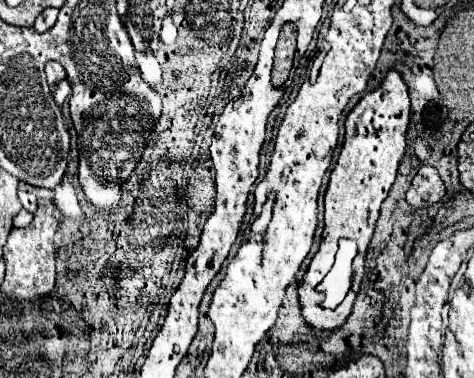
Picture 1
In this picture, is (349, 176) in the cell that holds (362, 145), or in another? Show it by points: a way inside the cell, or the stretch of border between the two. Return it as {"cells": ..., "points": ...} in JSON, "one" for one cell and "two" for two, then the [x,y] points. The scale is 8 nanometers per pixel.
{"cells":"one","points":[[354,151]]}

